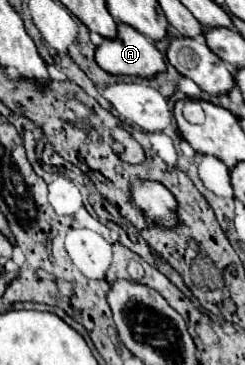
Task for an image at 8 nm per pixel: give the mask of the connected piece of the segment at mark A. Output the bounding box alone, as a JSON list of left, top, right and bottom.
[95,23,165,77]

